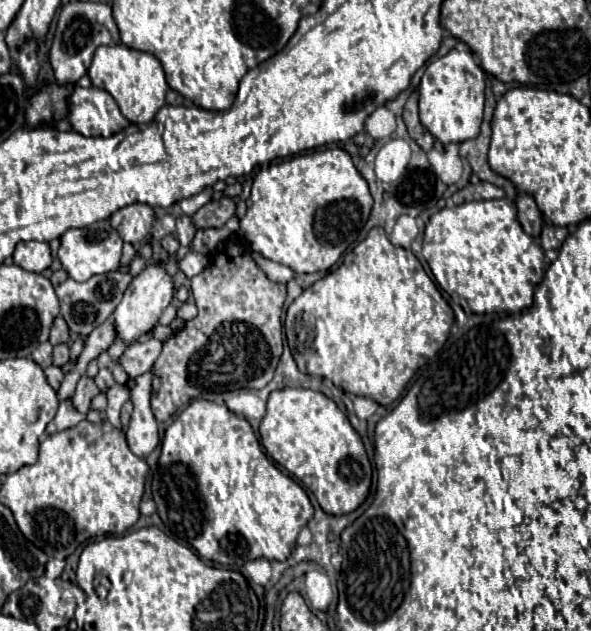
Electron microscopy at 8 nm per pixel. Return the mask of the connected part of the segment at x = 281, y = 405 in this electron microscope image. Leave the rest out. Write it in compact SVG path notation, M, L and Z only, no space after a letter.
M300 387L272 391L260 423L260 439L266 453L300 479L316 495L326 513L350 513L368 497L372 467L364 445L348 417L324 393Z

